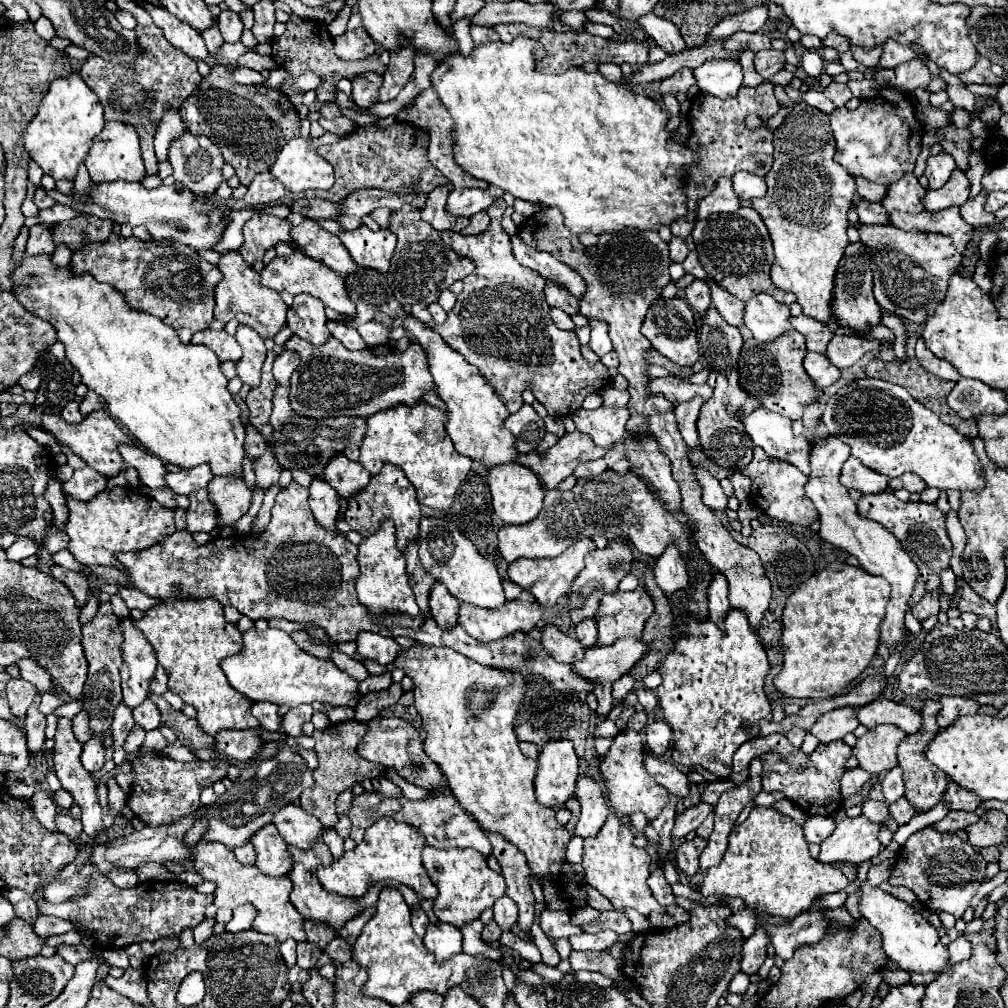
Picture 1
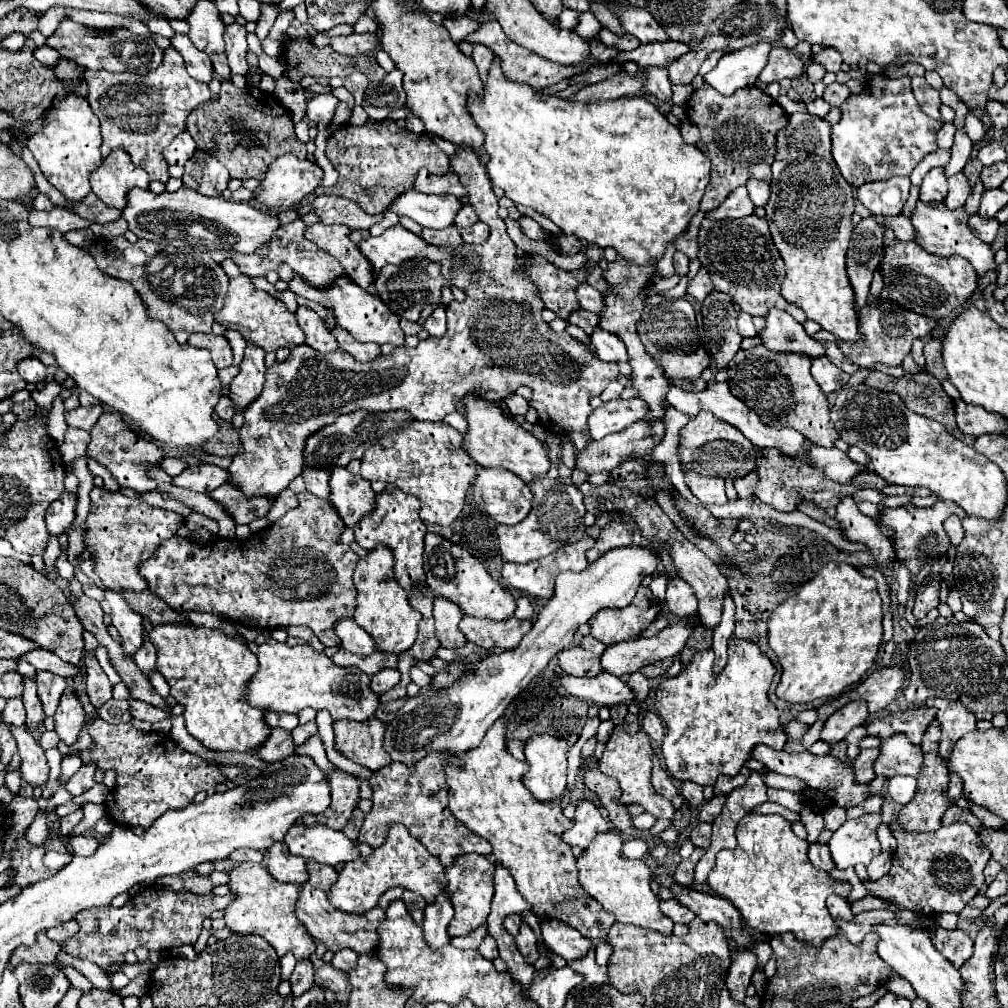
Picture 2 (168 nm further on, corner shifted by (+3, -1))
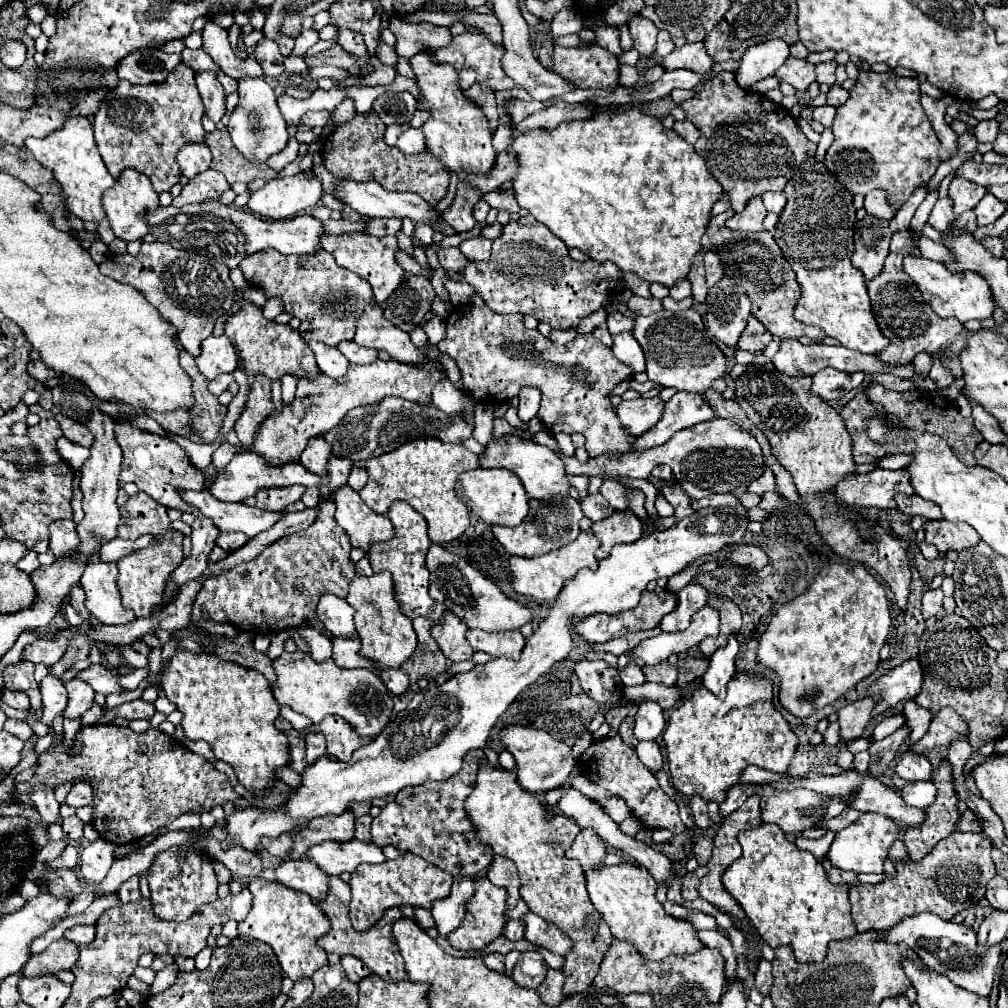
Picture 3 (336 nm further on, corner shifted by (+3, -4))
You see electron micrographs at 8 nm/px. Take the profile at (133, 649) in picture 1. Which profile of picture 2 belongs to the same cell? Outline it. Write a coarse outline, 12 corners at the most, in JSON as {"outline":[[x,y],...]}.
{"outline":[[105,590],[101,608],[127,656],[143,644],[143,618],[121,594]]}

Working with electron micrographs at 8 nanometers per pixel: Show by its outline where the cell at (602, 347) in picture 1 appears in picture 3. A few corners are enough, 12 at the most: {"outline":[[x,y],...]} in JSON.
{"outline":[[631,331],[613,335],[611,351],[635,373],[645,357]]}

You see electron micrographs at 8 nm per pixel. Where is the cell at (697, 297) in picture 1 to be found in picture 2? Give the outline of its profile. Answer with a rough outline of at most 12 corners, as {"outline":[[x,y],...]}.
{"outline":[[701,266],[689,282],[687,294],[697,302],[713,290],[707,270]]}

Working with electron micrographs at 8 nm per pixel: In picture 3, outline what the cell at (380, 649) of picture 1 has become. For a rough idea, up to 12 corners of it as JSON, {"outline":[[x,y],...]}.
{"outline":[[323,595],[317,615],[333,637],[355,639],[355,609]]}

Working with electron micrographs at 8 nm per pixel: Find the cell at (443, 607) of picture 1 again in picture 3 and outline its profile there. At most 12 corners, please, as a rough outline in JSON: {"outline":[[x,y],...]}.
{"outline":[[451,611],[431,627],[449,661],[473,655],[467,625]]}

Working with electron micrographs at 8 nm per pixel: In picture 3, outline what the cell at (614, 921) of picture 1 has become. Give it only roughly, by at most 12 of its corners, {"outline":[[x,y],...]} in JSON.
{"outline":[[481,761],[465,813],[517,865],[521,899],[573,939],[565,993],[589,989],[613,935],[515,771]]}

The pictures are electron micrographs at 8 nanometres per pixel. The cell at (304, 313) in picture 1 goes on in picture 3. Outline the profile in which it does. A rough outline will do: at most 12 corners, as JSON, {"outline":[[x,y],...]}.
{"outline":[[309,341],[317,365],[331,377],[343,377],[349,361],[321,341]]}

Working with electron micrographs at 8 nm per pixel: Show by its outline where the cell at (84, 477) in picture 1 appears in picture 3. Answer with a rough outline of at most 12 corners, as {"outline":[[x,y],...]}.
{"outline":[[71,519],[49,525],[49,551],[65,557],[77,545]]}

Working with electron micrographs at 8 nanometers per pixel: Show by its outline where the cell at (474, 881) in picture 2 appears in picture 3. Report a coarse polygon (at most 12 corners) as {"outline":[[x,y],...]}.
{"outline":[[475,879],[455,949],[483,949],[501,935],[507,891]]}

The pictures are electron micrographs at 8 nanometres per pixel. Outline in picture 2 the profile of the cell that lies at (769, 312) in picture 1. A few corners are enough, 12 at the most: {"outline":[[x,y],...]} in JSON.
{"outline":[[783,310],[761,334],[773,352],[825,356],[825,346]]}

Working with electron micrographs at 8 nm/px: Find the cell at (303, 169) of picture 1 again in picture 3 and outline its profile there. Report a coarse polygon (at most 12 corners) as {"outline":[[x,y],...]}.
{"outline":[[297,173],[271,179],[247,207],[291,219],[321,199],[321,181]]}

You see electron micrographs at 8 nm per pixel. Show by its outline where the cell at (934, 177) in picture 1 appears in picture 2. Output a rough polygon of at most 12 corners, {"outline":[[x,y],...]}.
{"outline":[[933,168],[921,184],[921,202],[939,204],[947,194],[941,168]]}

